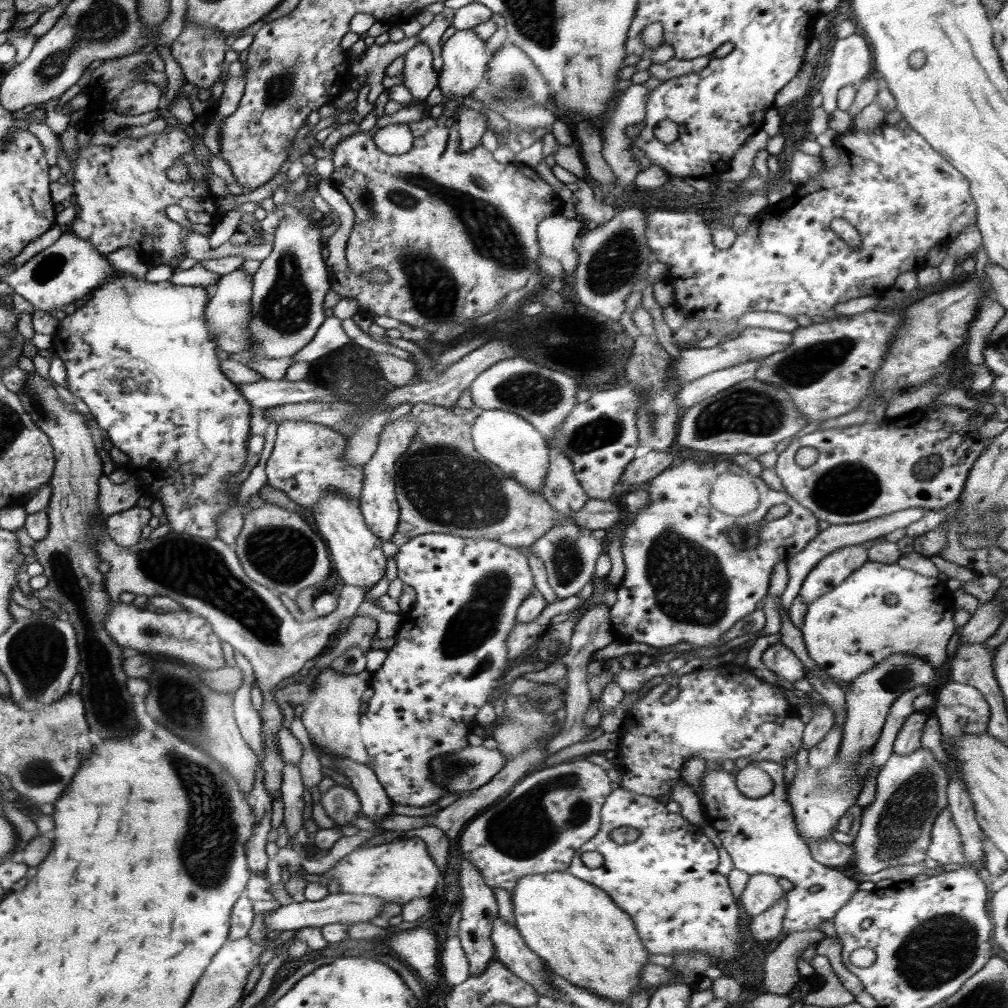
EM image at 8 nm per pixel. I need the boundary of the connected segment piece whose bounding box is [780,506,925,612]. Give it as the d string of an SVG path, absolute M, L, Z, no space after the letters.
M923 507L916 508L908 508L906 510L900 510L898 512L887 514L884 516L880 516L878 518L849 524L836 524L830 525L823 531L817 533L817 535L809 541L809 543L802 549L798 551L798 554L794 554L790 557L790 560L787 560L787 570L788 570L788 586L784 590L781 596L781 605L788 609L792 606L792 600L796 598L799 594L799 590L801 589L802 583L804 579L808 576L808 573L824 558L824 556L828 556L828 554L832 554L836 552L838 548L842 548L843 546L850 545L859 545L863 542L868 542L868 540L875 540L884 537L890 532L894 532L894 530L898 530L898 528L906 528L912 522L920 520L920 517L925 513L923 511Z

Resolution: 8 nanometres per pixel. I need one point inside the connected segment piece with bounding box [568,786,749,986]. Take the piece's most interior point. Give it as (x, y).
(658, 867)

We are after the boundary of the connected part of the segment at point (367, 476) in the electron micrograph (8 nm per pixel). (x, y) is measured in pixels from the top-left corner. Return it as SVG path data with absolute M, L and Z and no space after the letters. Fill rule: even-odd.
M408 413L404 417L388 423L384 431L379 434L376 453L374 453L368 463L363 465L364 480L359 498L359 507L369 530L383 541L390 541L396 535L395 532L399 523L400 507L395 493L394 463L410 448L410 443L416 433L417 420L415 420L413 414Z

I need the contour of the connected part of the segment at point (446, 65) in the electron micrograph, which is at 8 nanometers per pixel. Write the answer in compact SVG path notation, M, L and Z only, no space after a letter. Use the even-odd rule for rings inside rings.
M473 29L457 30L441 47L443 64L438 74L438 87L444 95L460 102L461 97L473 94L478 85L483 83L491 56L485 51L486 43L481 38L478 38Z

